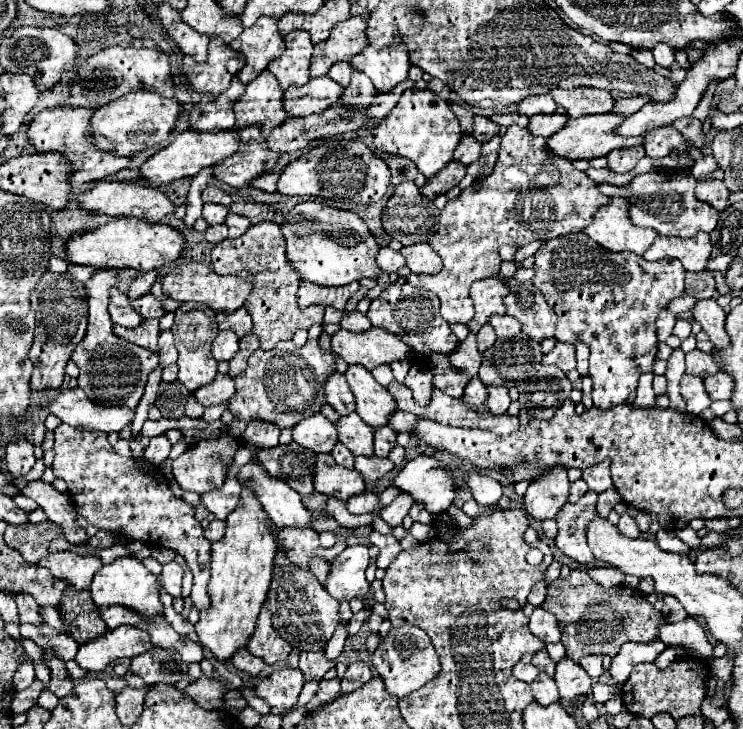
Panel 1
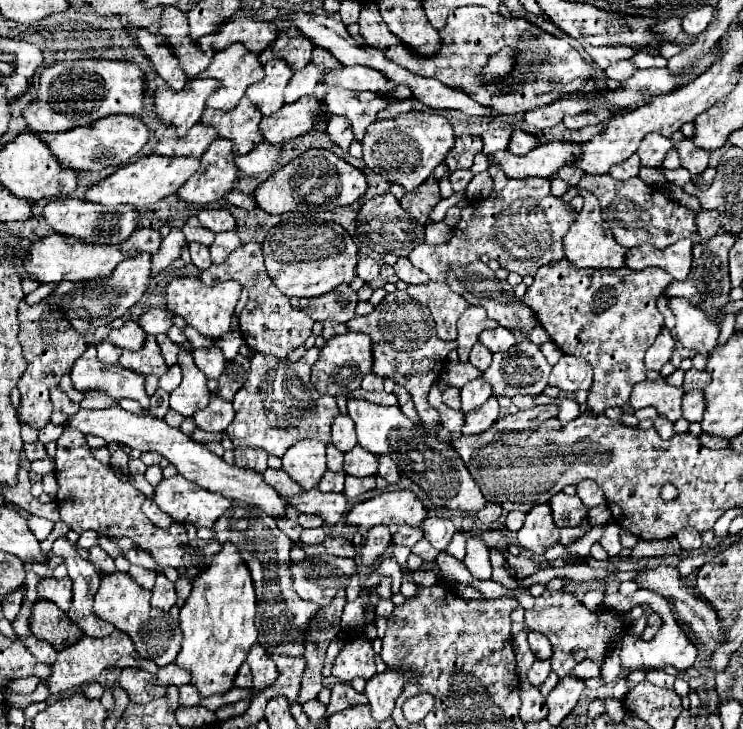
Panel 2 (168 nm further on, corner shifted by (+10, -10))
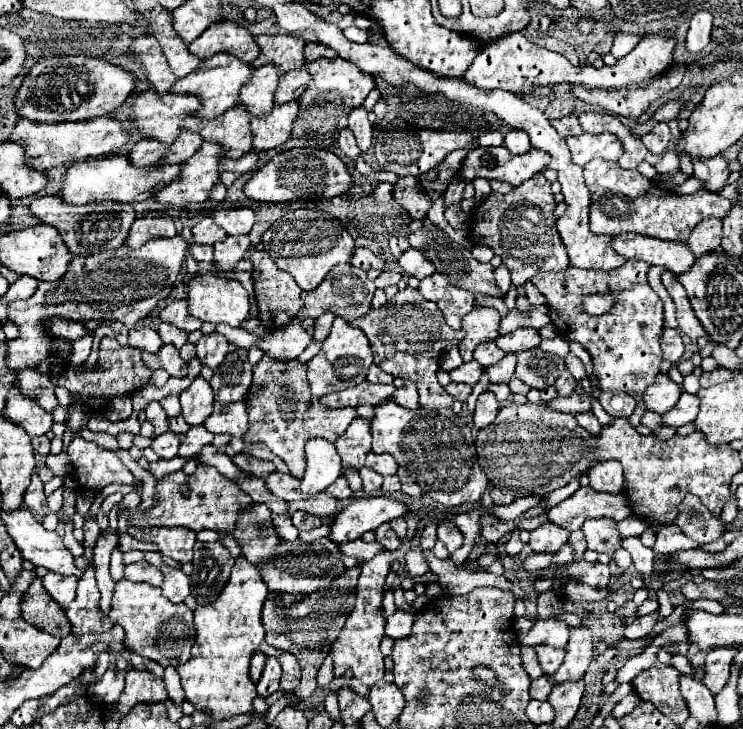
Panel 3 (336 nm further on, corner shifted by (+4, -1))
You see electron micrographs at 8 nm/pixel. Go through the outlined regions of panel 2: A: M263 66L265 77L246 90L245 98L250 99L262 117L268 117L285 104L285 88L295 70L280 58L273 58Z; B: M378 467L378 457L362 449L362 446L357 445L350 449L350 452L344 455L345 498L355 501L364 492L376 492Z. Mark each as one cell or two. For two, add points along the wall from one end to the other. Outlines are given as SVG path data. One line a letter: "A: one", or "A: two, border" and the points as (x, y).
A: one
B: two, border (345, 475), (373, 475), (375, 477)

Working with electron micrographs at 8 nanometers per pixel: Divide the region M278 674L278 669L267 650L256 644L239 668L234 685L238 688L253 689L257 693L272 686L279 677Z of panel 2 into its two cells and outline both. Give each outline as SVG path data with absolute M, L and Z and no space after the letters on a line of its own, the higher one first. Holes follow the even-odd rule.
M256 644L250 649L245 660L250 665L255 693L268 689L278 678L278 669L262 645Z
M247 662L242 663L242 667L239 668L235 678L234 685L238 688L253 689L253 677L251 674L250 665Z

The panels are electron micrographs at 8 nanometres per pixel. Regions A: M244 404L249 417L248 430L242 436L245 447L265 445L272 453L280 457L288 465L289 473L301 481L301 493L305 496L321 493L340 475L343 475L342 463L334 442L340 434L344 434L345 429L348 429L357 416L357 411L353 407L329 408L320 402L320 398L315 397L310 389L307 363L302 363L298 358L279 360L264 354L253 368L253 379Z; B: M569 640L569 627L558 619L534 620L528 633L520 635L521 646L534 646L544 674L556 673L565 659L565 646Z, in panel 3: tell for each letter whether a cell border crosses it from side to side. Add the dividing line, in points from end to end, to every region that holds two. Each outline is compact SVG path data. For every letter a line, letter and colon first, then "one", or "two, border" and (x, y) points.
A: two, border (333, 443), (320, 436), (314, 436), (304, 444), (304, 469), (300, 478)
B: two, border (535, 648), (539, 644), (564, 648)

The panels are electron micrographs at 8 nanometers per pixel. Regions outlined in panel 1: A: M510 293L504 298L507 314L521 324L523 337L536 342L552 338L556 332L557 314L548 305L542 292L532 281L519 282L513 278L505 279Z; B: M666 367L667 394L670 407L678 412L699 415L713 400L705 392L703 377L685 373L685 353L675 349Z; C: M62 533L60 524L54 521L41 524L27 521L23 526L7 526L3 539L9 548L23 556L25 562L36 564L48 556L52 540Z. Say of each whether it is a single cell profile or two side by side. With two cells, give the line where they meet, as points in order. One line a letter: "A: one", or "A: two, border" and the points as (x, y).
A: one
B: two, border (684, 372), (680, 378), (680, 394), (684, 401), (685, 410)
C: one

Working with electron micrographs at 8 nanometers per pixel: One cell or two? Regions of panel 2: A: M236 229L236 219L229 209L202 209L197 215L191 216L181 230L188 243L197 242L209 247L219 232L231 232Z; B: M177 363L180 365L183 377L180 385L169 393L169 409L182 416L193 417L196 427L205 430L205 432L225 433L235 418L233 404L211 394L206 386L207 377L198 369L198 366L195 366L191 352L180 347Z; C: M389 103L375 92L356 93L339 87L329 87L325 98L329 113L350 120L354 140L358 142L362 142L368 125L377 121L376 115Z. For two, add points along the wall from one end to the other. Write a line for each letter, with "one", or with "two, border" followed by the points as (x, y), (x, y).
A: two, border (197, 215), (197, 220), (215, 234)
B: two, border (212, 394), (207, 404), (193, 417)
C: one

